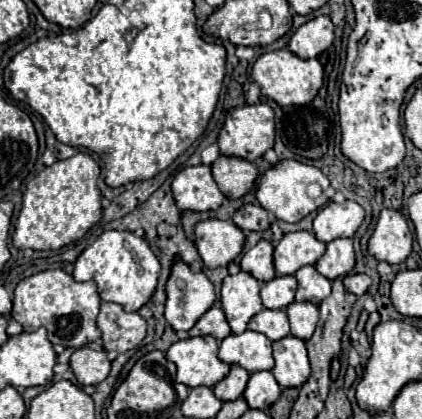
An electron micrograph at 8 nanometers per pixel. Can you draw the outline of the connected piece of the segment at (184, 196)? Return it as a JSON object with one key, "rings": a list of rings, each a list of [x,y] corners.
{"rings":[[[209,165],[185,167],[171,183],[173,197],[181,211],[209,211],[217,209],[225,195],[211,177]]]}

